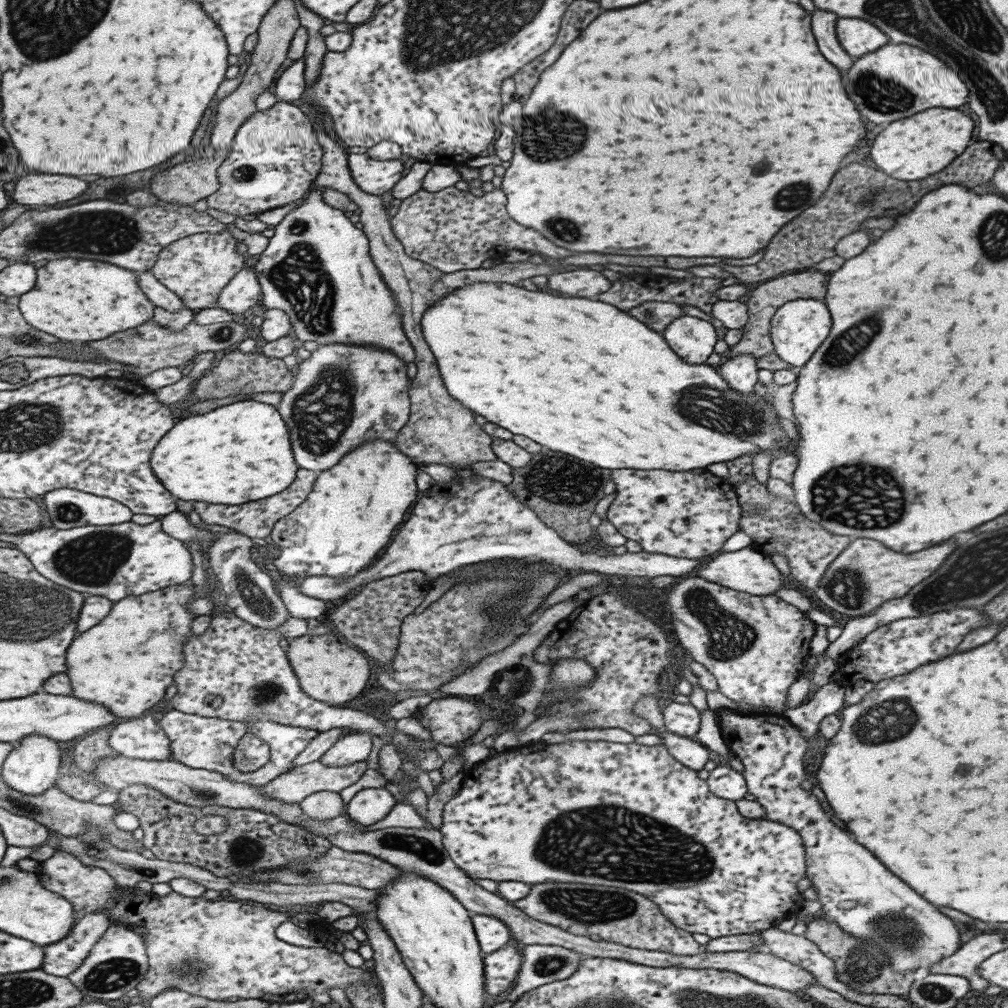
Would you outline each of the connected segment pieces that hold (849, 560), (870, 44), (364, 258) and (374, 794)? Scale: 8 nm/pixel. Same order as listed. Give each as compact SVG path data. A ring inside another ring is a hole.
M857 538L829 564L829 570L823 573L817 590L813 590L813 596L829 610L835 610L845 616L862 617L873 613L881 602L889 598L905 596L915 584L931 576L953 550L955 542L941 542L915 554L899 554L887 550L875 540Z
M838 18L835 35L849 56L864 56L888 43L887 36L870 22L859 18Z
M314 186L306 194L306 200L297 208L294 208L289 212L282 221L275 226L274 235L270 238L270 243L266 252L263 252L260 256L257 256L258 261L254 265L256 268L257 276L262 284L263 297L261 303L268 308L279 308L285 310L291 317L293 325L293 335L300 343L302 341L316 342L319 345L328 345L333 343L345 343L348 345L363 345L377 347L378 349L385 349L393 351L393 354L399 355L406 364L408 362L415 362L416 350L409 340L407 334L405 334L404 322L402 321L401 311L396 302L394 292L388 287L388 283L385 282L383 275L380 273L376 262L372 259L370 252L370 240L368 234L365 234L364 229L359 229L349 217L345 216L345 211L333 208L330 204L324 201L323 193L324 188L327 186Z
M365 788L349 801L345 813L361 826L369 826L387 818L397 804L389 790Z

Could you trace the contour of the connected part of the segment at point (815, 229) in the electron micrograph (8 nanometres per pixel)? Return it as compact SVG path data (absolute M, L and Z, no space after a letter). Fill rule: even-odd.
M977 140L971 144L971 154L965 154L965 156L960 154L941 171L935 172L923 180L917 180L917 182L899 182L899 180L889 178L887 174L881 174L881 170L861 166L855 162L847 164L845 168L837 170L835 178L831 180L827 190L821 194L821 198L815 204L811 204L809 208L805 208L803 214L799 214L799 220L795 218L793 222L787 222L777 232L777 236L771 238L763 258L757 264L723 266L723 270L731 272L739 284L745 285L752 282L770 281L787 272L812 270L814 264L821 262L823 258L835 256L834 247L837 240L857 231L859 224L865 222L867 218L901 216L925 192L945 186L949 182L957 182L957 184L963 184L969 188L988 182L1003 159L1005 159L1005 155L1001 147L987 141ZM963 172L967 172L967 176L961 176Z

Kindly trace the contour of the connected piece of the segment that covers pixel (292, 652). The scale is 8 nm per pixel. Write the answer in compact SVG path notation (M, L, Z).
M337 632L305 635L289 643L289 658L293 658L293 668L301 678L301 686L305 686L305 692L311 698L335 706L357 698L365 690L371 678L370 660L355 648L341 644Z

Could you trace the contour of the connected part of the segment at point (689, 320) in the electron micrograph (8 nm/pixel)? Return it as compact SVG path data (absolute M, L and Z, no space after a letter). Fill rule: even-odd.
M685 313L667 324L660 335L688 363L704 363L717 340L711 323Z

